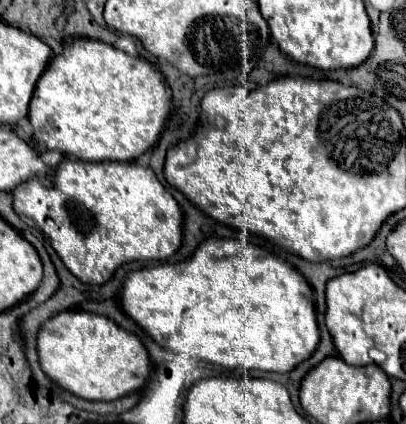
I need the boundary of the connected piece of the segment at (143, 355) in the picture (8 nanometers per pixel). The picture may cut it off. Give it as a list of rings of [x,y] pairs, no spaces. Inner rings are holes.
[[[58,313],[40,327],[36,349],[42,371],[62,389],[88,401],[114,401],[138,391],[150,373],[150,359],[140,339],[96,313]]]

